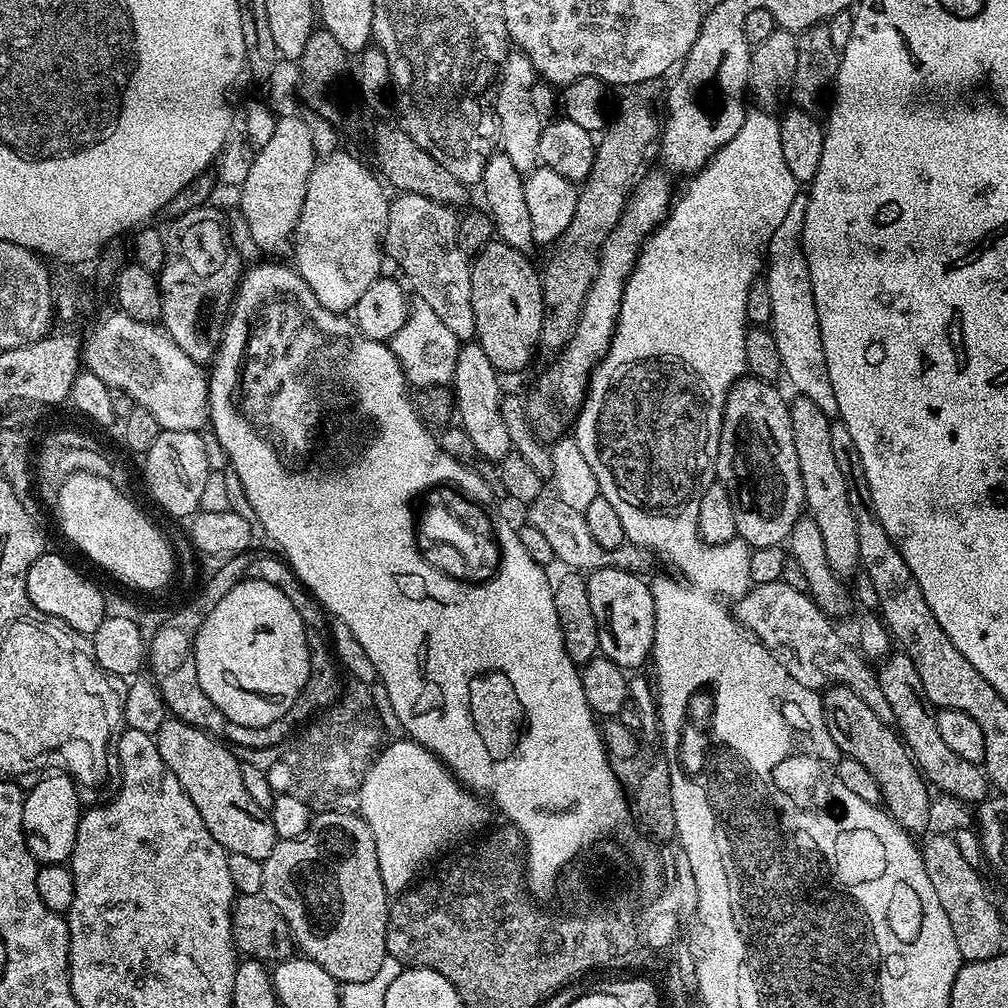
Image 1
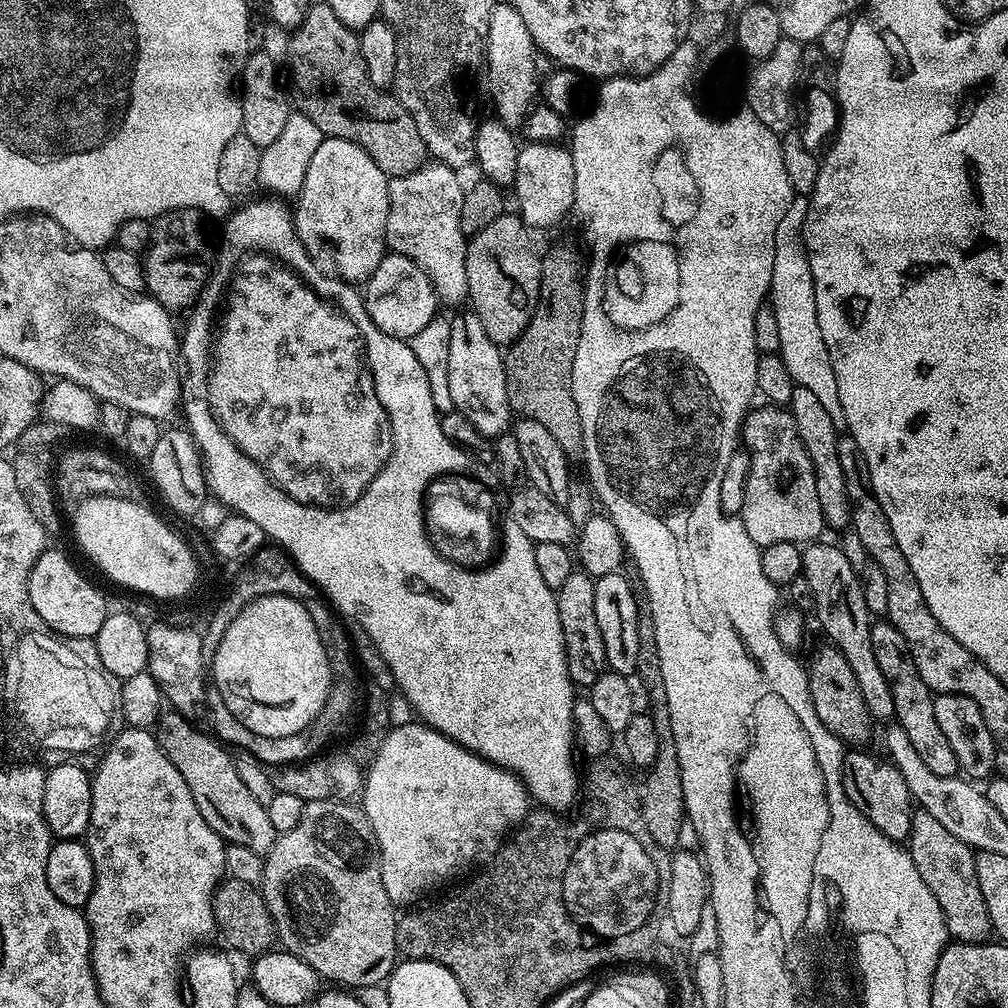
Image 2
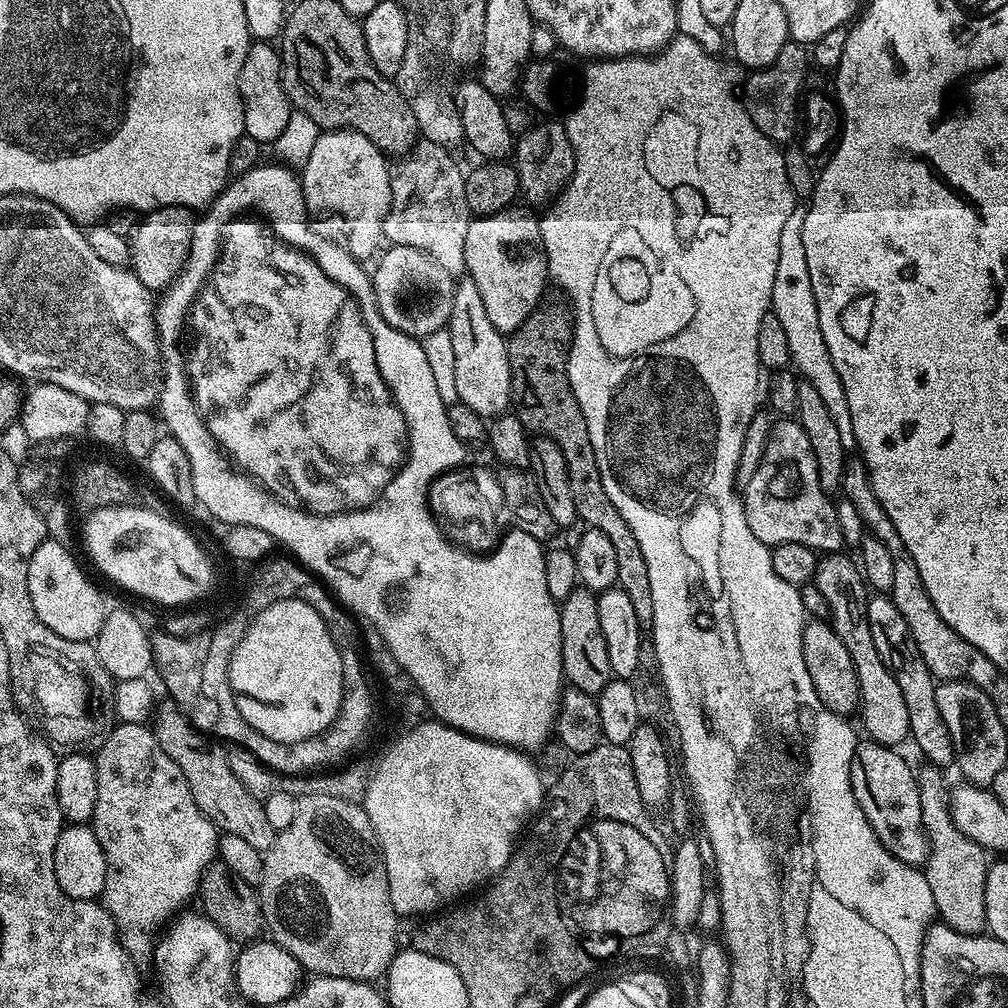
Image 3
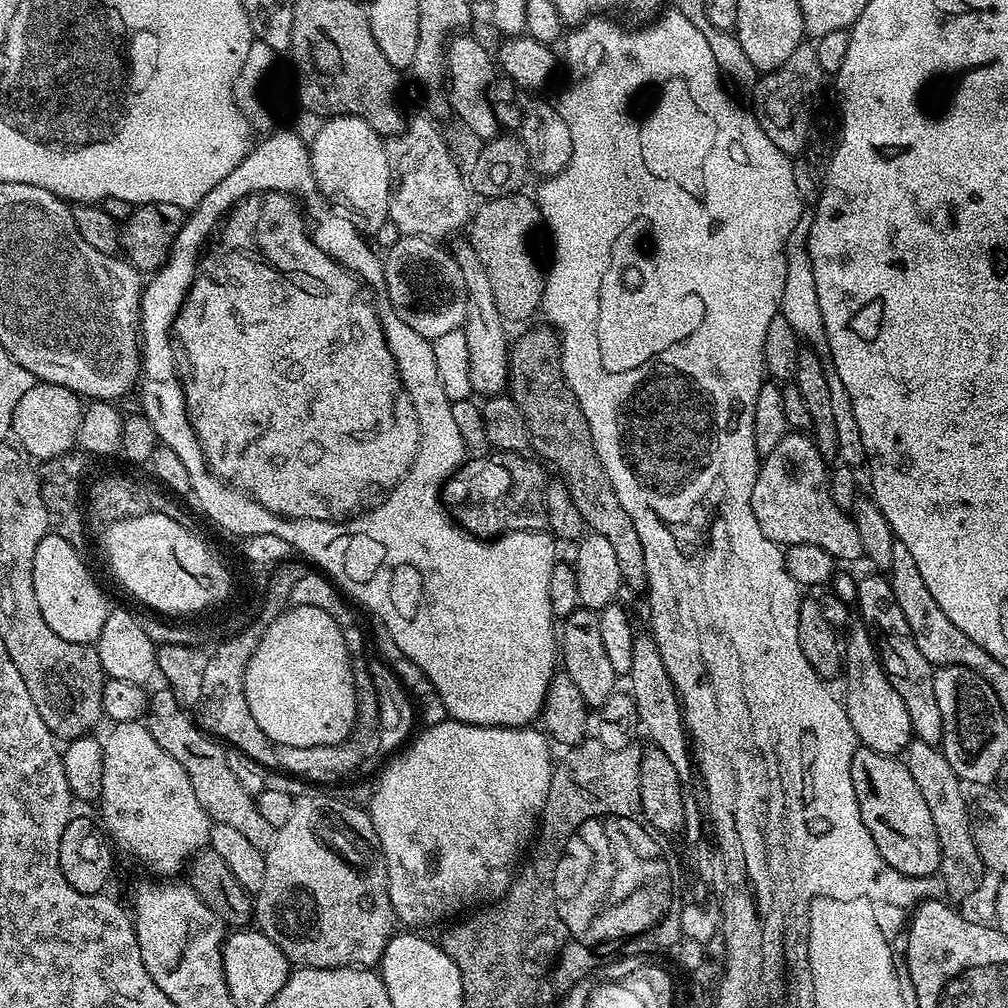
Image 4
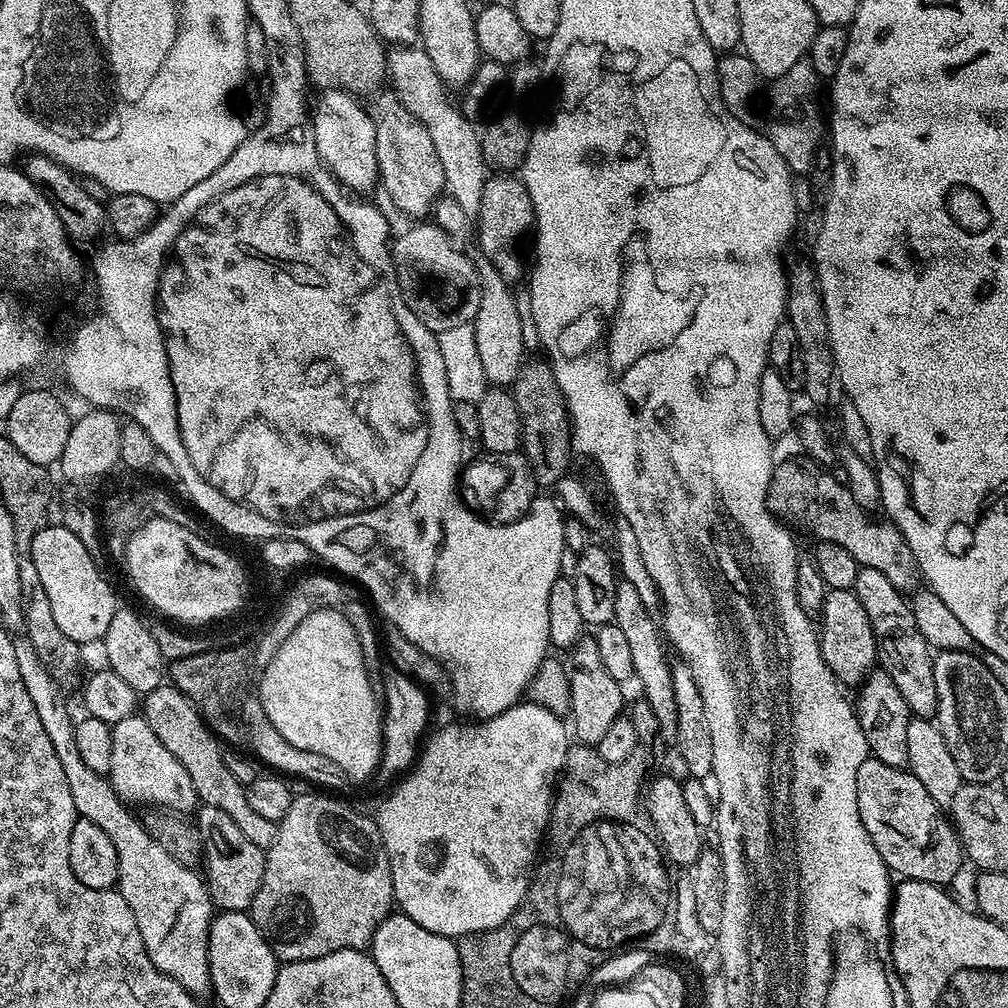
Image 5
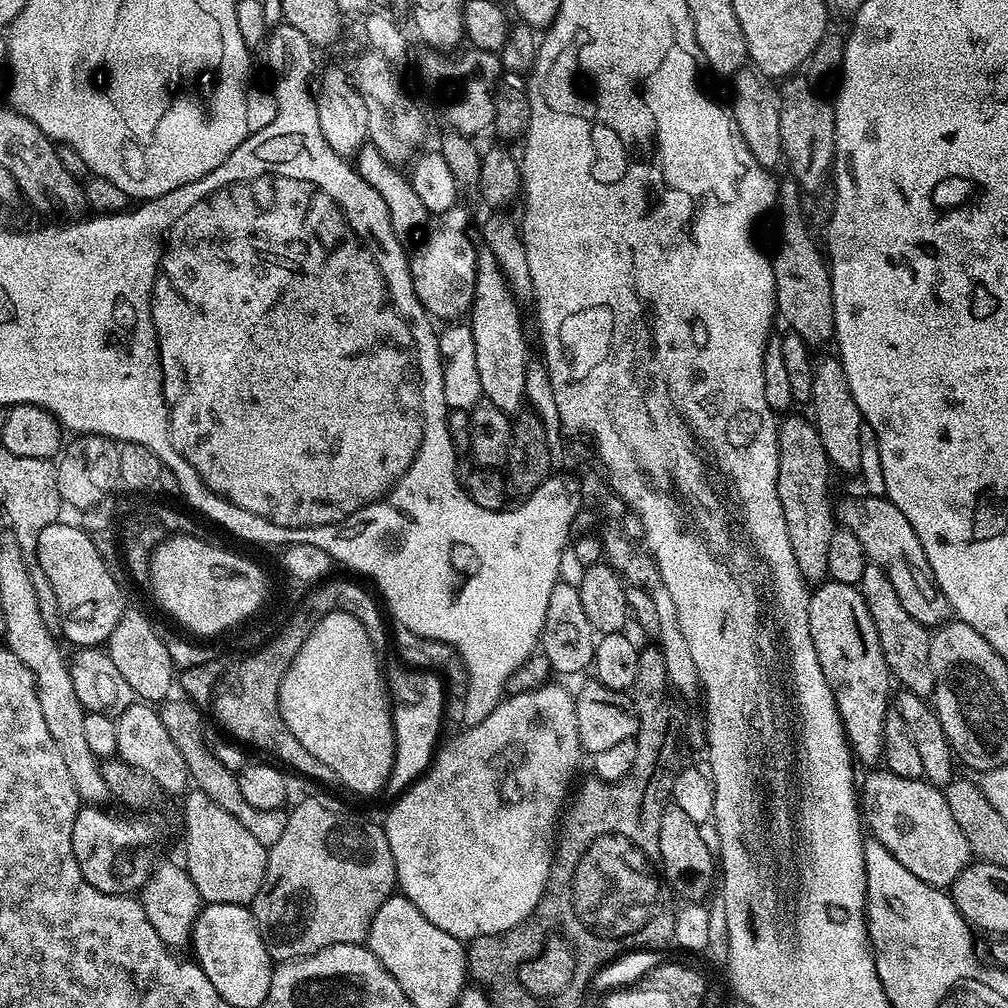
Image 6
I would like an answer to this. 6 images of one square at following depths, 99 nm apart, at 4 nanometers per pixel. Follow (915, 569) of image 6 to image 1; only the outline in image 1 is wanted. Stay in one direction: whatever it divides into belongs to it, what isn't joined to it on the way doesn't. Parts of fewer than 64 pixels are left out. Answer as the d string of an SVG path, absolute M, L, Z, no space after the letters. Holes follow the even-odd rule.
M751 374L732 385L724 407L722 443L718 446L716 455L715 479L731 494L737 537L745 540L751 549L783 545L794 522L798 522L806 508L802 470L798 470L798 453L794 451L794 430L788 413L789 401L780 397L776 387L775 383L757 380Z

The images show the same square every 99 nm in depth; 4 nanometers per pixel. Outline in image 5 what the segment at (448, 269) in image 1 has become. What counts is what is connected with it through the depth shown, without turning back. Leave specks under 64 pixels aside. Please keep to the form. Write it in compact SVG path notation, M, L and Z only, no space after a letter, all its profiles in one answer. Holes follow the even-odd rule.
M392 90L371 97L370 111L376 127L378 180L394 198L394 206L413 218L424 218L433 211L438 197L445 191L442 164L427 134L426 126L402 106Z

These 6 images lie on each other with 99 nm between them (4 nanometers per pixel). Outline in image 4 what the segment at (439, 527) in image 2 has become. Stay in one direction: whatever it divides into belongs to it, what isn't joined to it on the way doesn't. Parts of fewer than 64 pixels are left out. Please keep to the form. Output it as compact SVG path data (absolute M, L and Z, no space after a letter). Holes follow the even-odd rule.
M468 458L449 476L440 490L445 512L453 521L477 540L490 540L505 531L506 501L510 490L510 474L496 458Z

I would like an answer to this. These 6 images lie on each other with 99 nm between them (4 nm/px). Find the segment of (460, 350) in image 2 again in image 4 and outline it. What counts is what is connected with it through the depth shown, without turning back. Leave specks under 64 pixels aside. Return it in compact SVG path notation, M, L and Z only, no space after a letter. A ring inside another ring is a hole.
M471 239L455 240L451 241L450 251L454 262L458 262L458 270L462 270L462 278L466 278L466 318L462 327L466 346L470 346L470 386L477 397L499 396L508 387L510 340L504 337L506 324L494 306L494 294L490 291L486 270L482 270L482 262L478 254L474 254Z

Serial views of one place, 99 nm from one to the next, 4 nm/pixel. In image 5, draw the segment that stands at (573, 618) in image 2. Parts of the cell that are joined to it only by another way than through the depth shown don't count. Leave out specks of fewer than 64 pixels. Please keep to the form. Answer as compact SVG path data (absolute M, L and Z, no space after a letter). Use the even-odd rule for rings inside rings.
M595 635L581 636L570 650L572 661L567 661L568 677L570 678L570 728L575 739L581 744L595 746L610 730L612 723L625 711L624 692L621 681L610 678L606 674L606 666L602 666L602 658L598 655L598 642Z

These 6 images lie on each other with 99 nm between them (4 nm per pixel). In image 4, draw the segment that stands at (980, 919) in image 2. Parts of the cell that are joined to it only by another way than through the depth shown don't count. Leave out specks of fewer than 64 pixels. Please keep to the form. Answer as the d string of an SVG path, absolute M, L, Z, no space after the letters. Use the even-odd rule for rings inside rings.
M913 738L910 743L908 743L907 748L904 749L902 753L902 759L905 764L908 765L908 769L910 770L911 776L914 778L914 782L918 782L918 791L922 794L922 798L926 801L926 807L930 809L930 818L934 821L934 830L938 830L938 844L940 849L942 850L942 858L940 859L940 871L939 875L941 877L944 876L944 884L948 887L948 892L952 896L968 896L972 891L975 890L976 887L980 884L980 879L983 876L986 876L986 869L984 863L982 862L982 858L978 854L978 846L974 842L974 838L972 837L973 825L970 823L970 816L968 820L968 804L964 801L964 791L966 791L965 785L961 782L960 779L954 774L954 766L950 766L950 762L946 762L946 758L944 757L943 751L935 744L927 744L922 740L918 740Z

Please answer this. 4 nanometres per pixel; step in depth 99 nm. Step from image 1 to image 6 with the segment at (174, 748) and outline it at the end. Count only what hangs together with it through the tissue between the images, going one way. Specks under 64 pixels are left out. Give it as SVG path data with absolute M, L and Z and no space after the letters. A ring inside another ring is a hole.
M187 698L179 699L169 699L167 702L161 703L158 711L162 718L162 726L166 726L166 734L170 734L174 746L178 746L178 754L182 754L182 762L186 762L186 770L191 783L199 792L206 794L206 798L218 802L218 806L222 806L222 810L234 814L234 818L238 818L238 822L242 822L242 826L246 826L246 830L250 830L250 835L258 838L258 842L262 842L264 848L272 848L274 842L278 842L278 838L282 838L283 832L286 831L288 812L284 808L257 810L256 807L250 806L250 802L246 802L246 798L242 798L242 790L238 790L236 773L226 770L226 766L222 766L222 762L218 762L210 744L208 748L207 742L204 741L204 724L200 721L201 709Z

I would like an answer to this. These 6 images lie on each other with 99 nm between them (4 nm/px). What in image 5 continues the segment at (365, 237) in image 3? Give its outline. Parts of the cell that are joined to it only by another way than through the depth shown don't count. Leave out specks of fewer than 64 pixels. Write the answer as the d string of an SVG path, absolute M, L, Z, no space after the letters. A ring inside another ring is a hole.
M337 88L321 91L317 96L320 97L317 100L315 97L310 115L320 161L345 189L356 194L364 194L364 191L368 187L371 189L378 180L376 127L372 121L371 111L365 105L363 108L353 93L343 92Z

